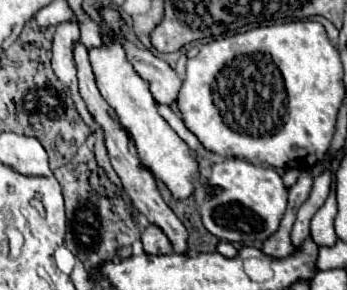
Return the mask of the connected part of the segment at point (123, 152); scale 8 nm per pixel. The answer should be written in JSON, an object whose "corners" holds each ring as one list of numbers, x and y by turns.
{"corners":[[77,43,75,45,75,65,77,65,77,77,79,77,79,91,91,111,91,115,95,117,95,121,103,127,105,131,105,145,107,145,107,151,109,151,109,159,113,159,113,169,117,171,119,179,121,179,121,185,125,189,125,193,129,195,129,199,133,201,133,207,151,223,151,225,157,225,165,235,167,239,171,241,173,245,173,251,179,253,179,255,185,255,189,249,187,249,187,229,183,227,183,223,177,219,177,215,167,207,167,203,163,201,157,185,155,185,155,177,145,171,145,167,141,167,141,159,137,159,137,147,133,147,133,139,129,139,129,135,125,135,125,129,121,127,121,123,117,123,117,117,113,115,113,109,105,103,105,99,101,99,101,93,97,91,97,83,95,83,95,75,93,75,93,69,91,69,91,63,89,63,89,55,87,55,87,49]]}

